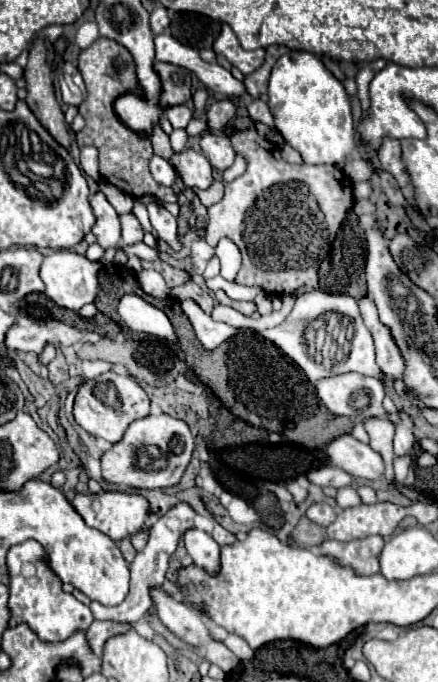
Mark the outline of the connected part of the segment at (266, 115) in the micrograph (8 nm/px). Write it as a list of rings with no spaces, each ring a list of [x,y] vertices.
[[[258,98],[252,100],[252,104],[248,106],[248,112],[250,112],[250,118],[252,118],[252,120],[260,120],[260,122],[266,124],[272,132],[276,132],[276,128],[274,128],[274,118],[272,118],[266,102],[262,102],[262,100],[258,100]]]

